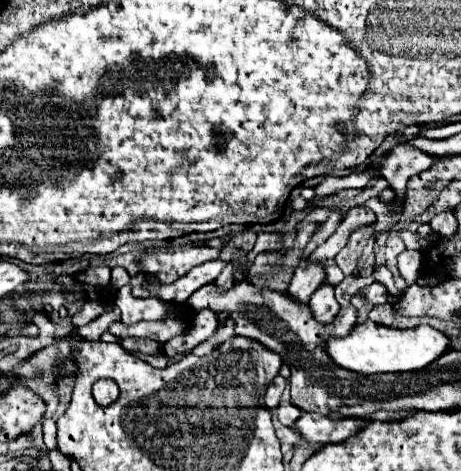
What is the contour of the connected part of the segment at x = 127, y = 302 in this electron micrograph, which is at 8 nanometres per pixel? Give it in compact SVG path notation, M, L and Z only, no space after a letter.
M125 285L117 291L115 297L115 305L121 309L121 321L125 325L131 325L135 321L159 321L165 319L163 315L167 315L169 305L163 299L157 297L149 297L149 299L137 299L131 295L131 287Z

